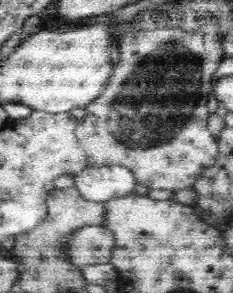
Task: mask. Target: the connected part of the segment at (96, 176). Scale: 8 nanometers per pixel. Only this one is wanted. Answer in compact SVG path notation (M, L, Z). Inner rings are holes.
M122 165L87 166L75 176L74 186L84 199L96 202L132 194L137 184L134 172Z

